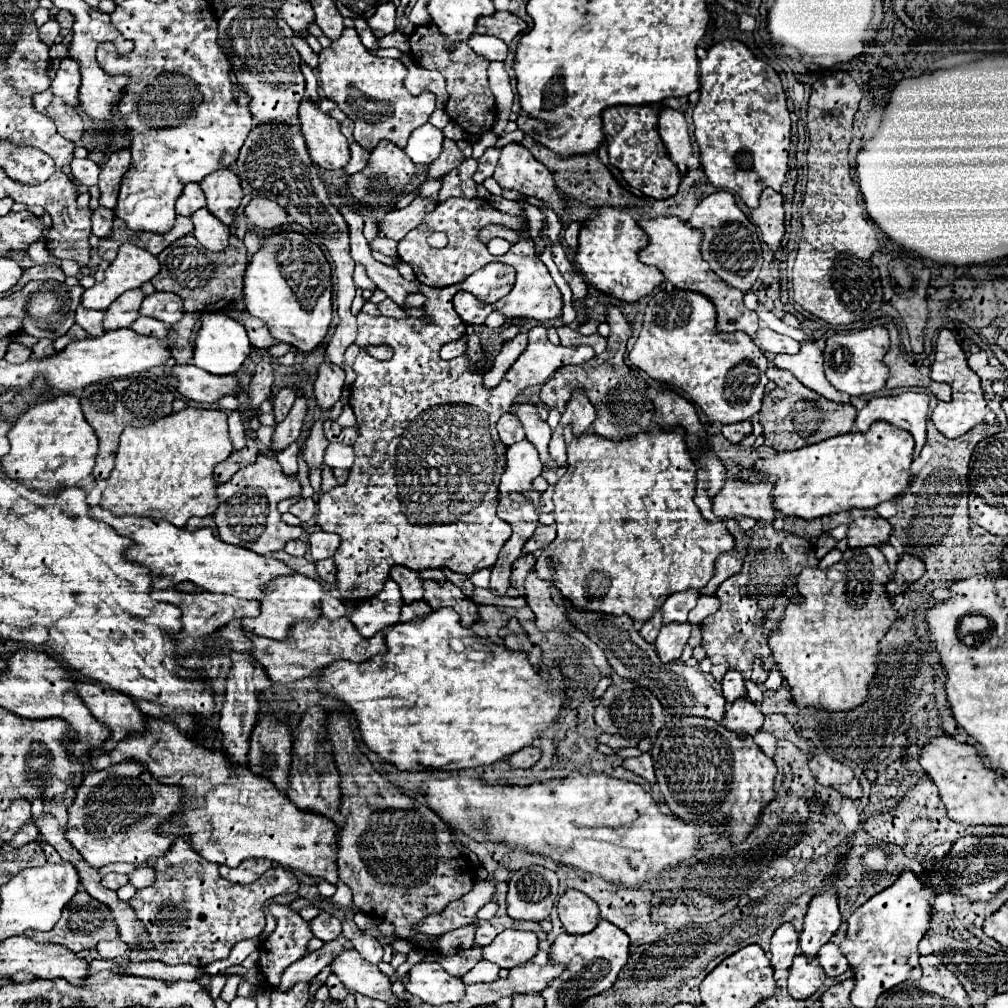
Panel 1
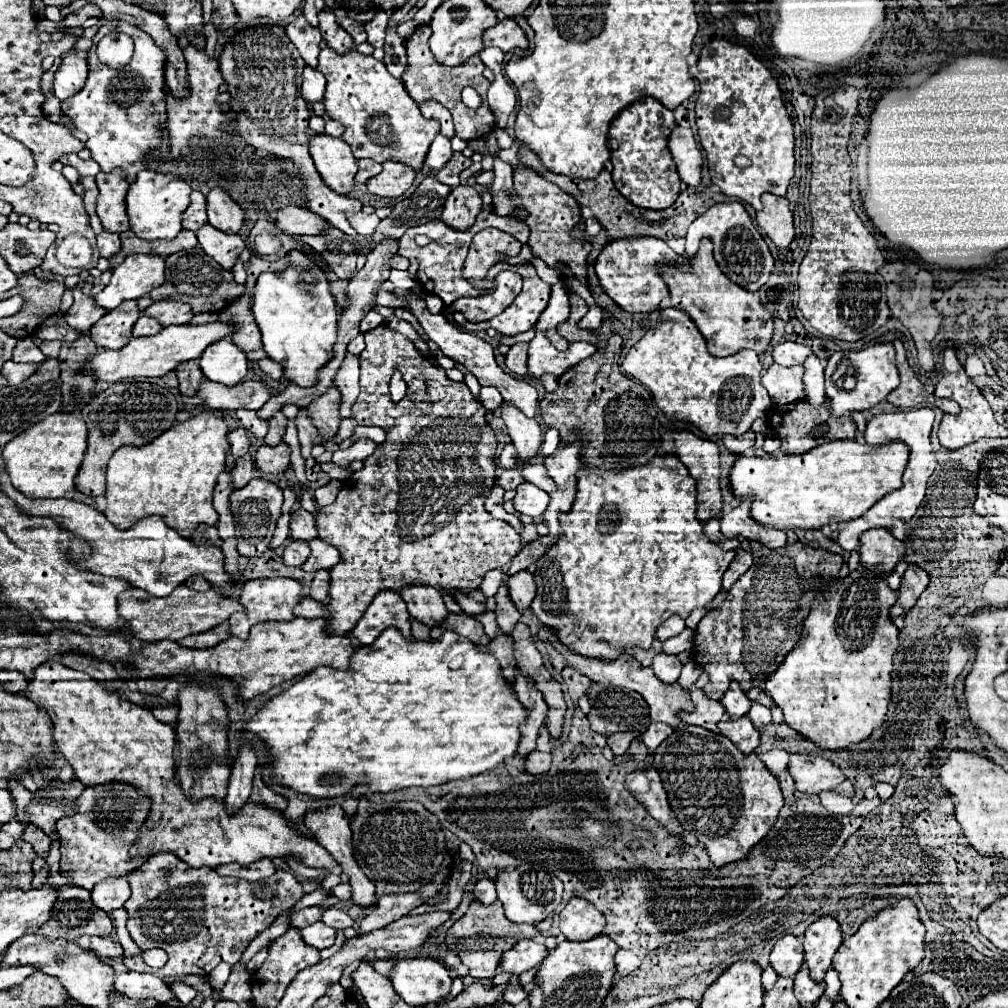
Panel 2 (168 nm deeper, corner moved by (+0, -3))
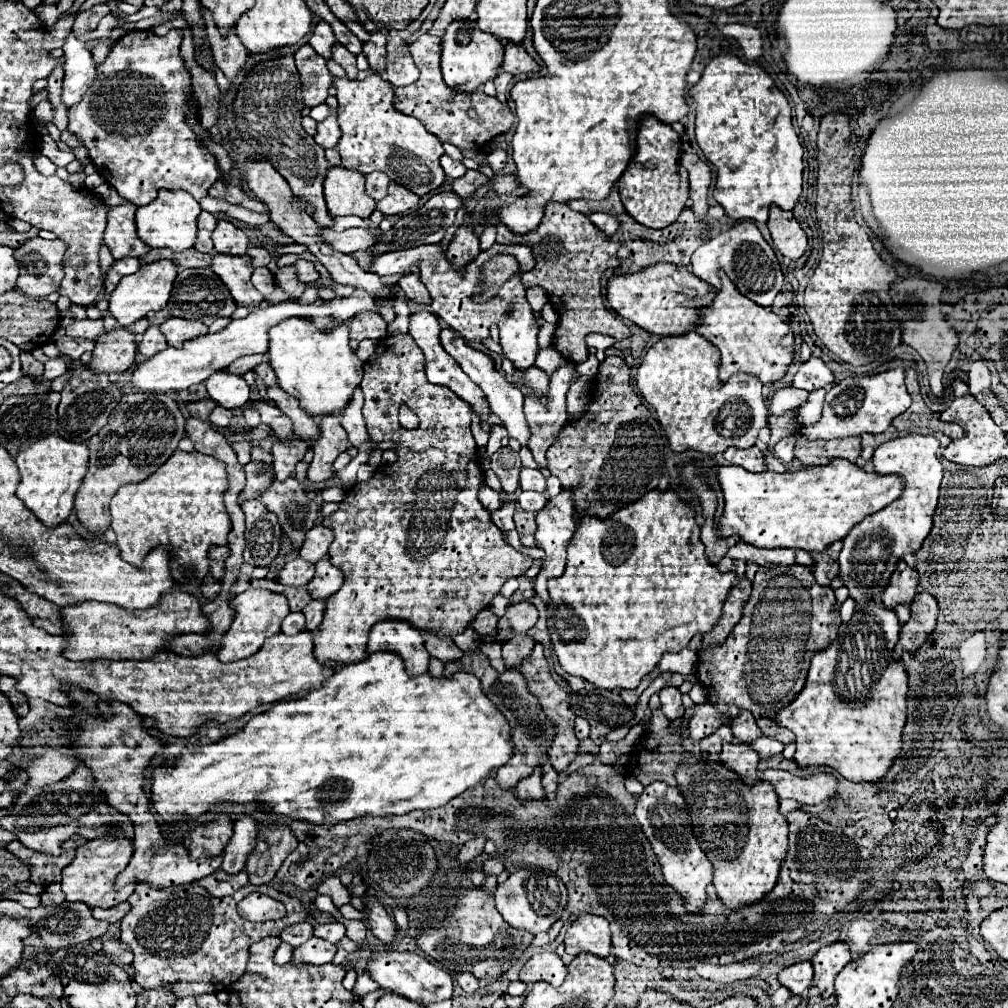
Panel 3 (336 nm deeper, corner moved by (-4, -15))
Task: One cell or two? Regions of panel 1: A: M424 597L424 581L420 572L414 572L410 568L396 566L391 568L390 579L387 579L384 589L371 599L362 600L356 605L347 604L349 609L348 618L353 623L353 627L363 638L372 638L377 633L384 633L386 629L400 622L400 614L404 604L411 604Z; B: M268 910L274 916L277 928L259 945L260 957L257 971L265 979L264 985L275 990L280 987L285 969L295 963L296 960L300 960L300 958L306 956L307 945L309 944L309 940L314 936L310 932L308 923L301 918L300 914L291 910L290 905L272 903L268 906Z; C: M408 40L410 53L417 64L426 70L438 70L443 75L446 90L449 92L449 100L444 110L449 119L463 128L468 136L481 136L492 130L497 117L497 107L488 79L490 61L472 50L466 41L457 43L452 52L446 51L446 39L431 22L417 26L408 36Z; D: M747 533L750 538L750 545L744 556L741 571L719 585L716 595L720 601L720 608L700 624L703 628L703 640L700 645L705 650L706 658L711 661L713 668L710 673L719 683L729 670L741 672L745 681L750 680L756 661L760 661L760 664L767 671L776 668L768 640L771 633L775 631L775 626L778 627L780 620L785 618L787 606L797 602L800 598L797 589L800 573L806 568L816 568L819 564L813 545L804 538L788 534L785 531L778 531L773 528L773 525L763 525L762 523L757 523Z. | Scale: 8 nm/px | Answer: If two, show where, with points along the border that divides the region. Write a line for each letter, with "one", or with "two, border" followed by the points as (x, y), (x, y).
A: two, border (390, 579), (397, 585), (404, 603)
B: one
C: one
D: one

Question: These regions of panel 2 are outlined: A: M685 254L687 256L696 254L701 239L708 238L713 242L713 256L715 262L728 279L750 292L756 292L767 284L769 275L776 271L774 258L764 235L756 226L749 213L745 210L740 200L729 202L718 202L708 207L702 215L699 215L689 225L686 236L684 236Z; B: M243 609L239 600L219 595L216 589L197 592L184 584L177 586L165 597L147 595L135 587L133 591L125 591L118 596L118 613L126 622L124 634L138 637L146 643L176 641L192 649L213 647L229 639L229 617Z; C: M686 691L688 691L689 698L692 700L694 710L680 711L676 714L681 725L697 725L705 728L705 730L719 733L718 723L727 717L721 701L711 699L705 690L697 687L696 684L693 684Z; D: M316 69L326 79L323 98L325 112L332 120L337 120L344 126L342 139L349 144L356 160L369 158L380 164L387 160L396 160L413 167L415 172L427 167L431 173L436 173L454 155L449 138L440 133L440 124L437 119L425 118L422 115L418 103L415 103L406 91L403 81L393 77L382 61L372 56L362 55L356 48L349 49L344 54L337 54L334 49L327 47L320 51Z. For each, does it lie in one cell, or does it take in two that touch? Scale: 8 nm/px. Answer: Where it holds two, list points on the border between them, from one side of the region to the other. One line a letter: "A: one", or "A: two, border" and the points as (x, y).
A: one
B: two, border (227, 622), (221, 622), (203, 632), (184, 636), (177, 641)
C: one
D: two, border (439, 132), (432, 139), (424, 154), (422, 163), (424, 166)

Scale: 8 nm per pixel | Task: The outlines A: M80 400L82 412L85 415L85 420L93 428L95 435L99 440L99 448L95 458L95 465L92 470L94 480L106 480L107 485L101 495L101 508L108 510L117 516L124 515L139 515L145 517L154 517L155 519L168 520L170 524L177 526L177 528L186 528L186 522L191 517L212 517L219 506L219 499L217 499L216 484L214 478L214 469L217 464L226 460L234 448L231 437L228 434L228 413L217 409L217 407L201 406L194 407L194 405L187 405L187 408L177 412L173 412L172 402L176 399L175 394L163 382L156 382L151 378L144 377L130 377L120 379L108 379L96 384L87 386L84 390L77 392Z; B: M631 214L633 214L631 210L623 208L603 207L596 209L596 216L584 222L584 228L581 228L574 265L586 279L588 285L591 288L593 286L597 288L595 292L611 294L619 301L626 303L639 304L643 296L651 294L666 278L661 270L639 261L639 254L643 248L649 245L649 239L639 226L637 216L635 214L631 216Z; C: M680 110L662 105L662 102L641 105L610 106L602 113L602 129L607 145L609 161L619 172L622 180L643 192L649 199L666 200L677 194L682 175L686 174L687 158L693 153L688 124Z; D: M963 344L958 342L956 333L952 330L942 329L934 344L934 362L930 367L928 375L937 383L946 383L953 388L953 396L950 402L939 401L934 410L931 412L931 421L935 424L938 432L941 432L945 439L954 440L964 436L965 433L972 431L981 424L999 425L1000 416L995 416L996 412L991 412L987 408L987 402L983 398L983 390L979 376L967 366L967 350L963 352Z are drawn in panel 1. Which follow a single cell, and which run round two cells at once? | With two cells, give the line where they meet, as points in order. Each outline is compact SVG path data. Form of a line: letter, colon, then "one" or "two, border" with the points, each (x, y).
A: two, border (172, 412), (144, 426), (128, 426), (120, 434), (113, 457), (113, 467), (107, 480)
B: one
C: two, border (665, 106), (658, 112), (658, 136), (668, 156), (681, 175)
D: one

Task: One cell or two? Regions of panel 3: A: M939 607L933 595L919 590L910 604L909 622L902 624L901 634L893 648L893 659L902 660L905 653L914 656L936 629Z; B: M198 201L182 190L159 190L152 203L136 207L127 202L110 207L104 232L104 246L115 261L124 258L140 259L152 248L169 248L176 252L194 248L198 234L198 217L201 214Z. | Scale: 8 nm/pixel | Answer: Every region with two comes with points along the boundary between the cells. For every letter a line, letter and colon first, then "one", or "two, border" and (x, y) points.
A: one
B: two, border (138, 207), (134, 214), (136, 234), (152, 247)

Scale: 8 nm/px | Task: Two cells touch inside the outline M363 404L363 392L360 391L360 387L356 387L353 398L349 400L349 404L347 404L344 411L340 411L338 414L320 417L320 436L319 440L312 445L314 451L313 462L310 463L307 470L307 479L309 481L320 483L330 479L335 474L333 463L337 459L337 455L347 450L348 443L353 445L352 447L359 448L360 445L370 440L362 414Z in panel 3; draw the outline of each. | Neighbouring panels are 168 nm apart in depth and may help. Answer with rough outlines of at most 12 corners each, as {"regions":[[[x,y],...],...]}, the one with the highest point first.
{"regions":[[[356,387],[338,413],[348,443],[357,448],[370,440],[362,414],[363,392]],[[338,414],[321,416],[307,479],[327,481],[348,435]]]}

